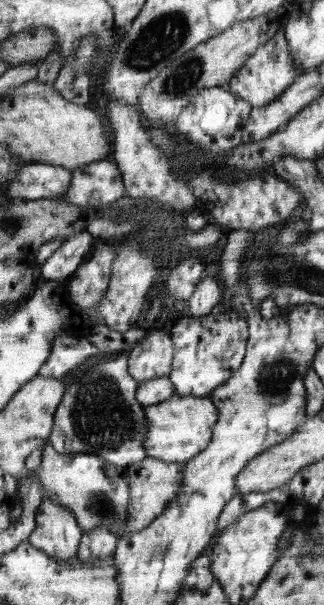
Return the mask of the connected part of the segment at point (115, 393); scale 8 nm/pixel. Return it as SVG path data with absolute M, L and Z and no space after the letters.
M99 350L96 356L92 356L86 360L86 362L82 363L82 365L78 366L65 376L62 376L59 380L65 386L65 396L62 397L62 402L58 405L56 410L56 416L54 417L53 424L53 432L50 433L49 442L60 454L62 453L88 453L94 454L106 459L106 461L110 461L110 463L114 463L116 466L123 466L131 468L138 461L144 460L148 454L146 454L146 448L142 441L144 441L144 433L146 433L146 407L142 406L140 402L137 400L137 386L139 385L137 379L133 377L129 373L128 362L129 362L129 353L126 351L122 351L122 353L118 353L118 355L112 354L104 354Z

